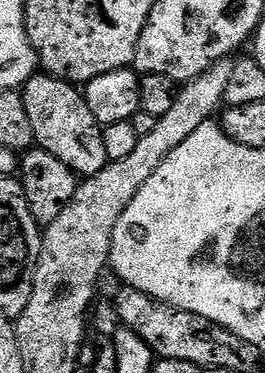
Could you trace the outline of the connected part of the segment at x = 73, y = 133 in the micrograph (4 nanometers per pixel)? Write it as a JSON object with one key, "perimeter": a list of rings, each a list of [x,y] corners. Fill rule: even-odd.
{"perimeter":[[[39,71],[27,80],[21,92],[25,111],[29,111],[29,123],[33,123],[35,145],[49,151],[49,155],[57,155],[61,163],[68,165],[80,178],[86,179],[104,169],[108,159],[103,126],[93,119],[86,96],[75,89],[78,88],[72,82]]]}

